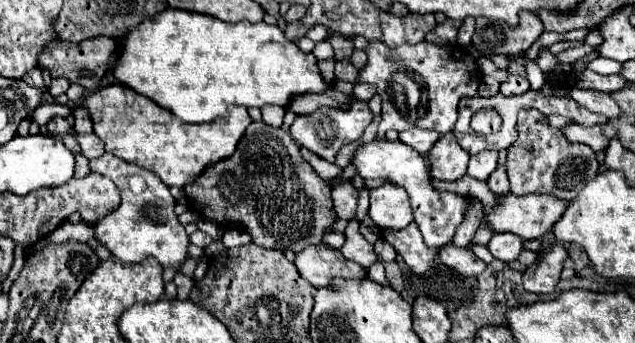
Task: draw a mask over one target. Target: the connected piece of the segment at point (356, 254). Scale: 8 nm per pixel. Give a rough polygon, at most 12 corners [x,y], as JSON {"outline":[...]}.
{"outline":[[348,221],[342,255],[362,267],[378,261],[374,247]]}

